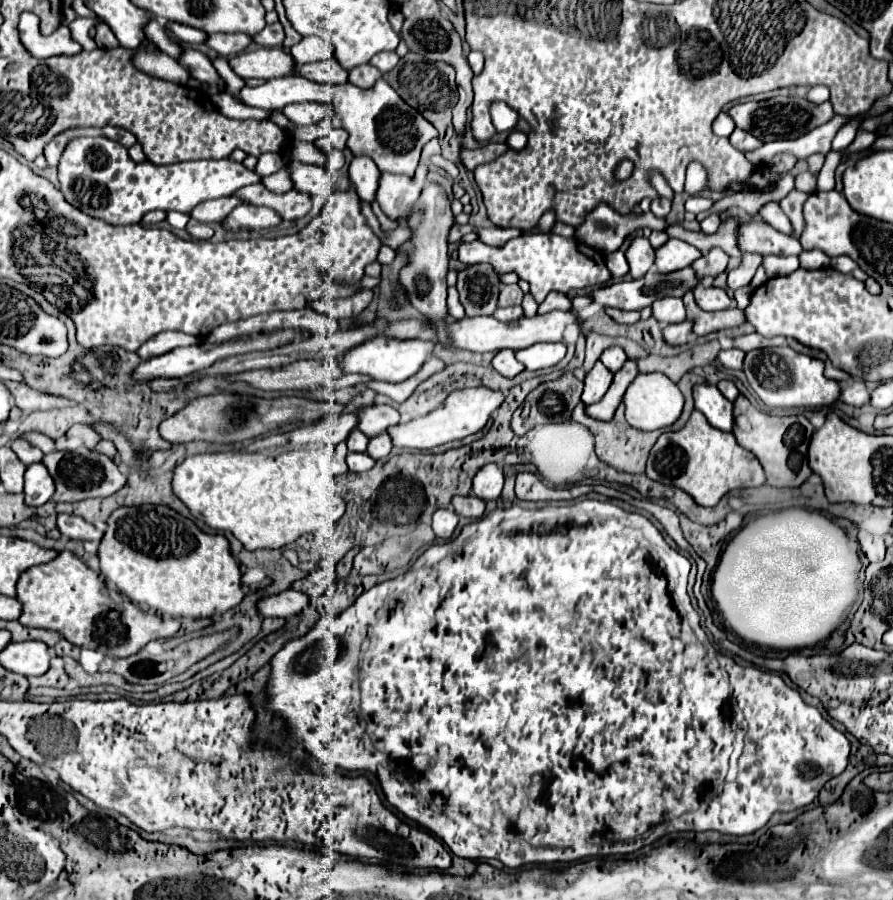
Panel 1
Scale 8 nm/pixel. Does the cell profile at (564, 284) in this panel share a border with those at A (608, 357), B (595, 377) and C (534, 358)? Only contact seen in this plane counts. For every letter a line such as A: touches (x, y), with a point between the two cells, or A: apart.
A: apart
B: apart
C: apart

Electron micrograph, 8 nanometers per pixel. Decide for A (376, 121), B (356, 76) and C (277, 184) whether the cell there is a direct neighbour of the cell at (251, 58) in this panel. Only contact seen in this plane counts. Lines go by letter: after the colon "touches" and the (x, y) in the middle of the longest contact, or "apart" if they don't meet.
A: touches (279, 76)
B: apart
C: apart

